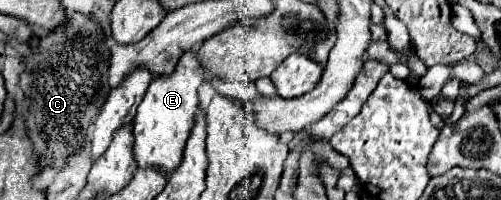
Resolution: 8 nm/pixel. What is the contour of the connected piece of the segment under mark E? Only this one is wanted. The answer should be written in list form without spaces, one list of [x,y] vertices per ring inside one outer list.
[[[187,50],[171,74],[163,74],[151,80],[133,120],[133,152],[139,168],[163,166],[163,170],[171,172],[181,164],[185,142],[189,140],[189,132],[193,130],[195,116],[201,108],[199,86],[203,84],[203,80],[205,68],[201,66],[195,50]]]

